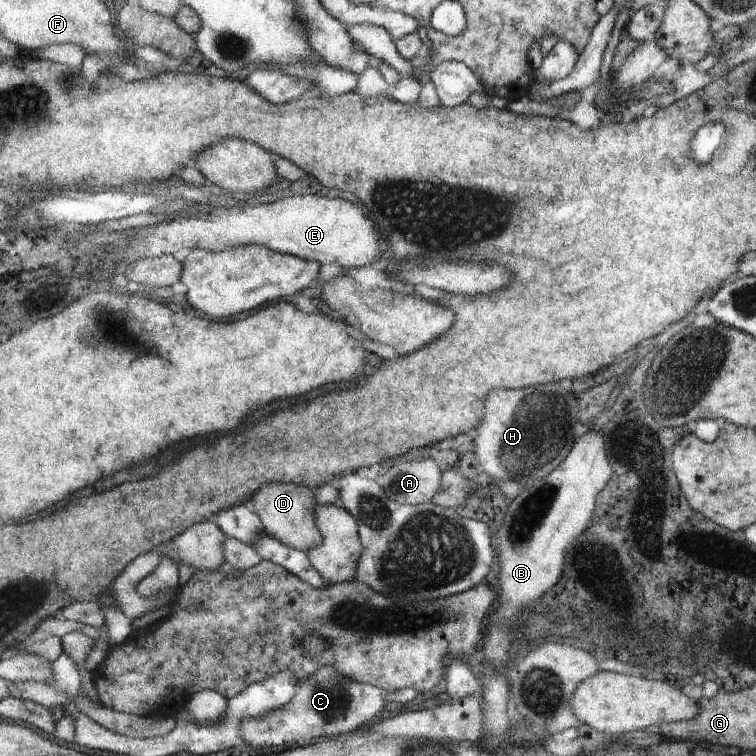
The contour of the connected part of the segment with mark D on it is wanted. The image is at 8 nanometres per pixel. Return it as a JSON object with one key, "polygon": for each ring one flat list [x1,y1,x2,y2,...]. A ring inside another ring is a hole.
{"polygon":[[267,483,249,503,262,518,267,534,287,544,288,547,308,552,320,547,324,538,316,523,316,508,319,506,315,490,295,483]]}

